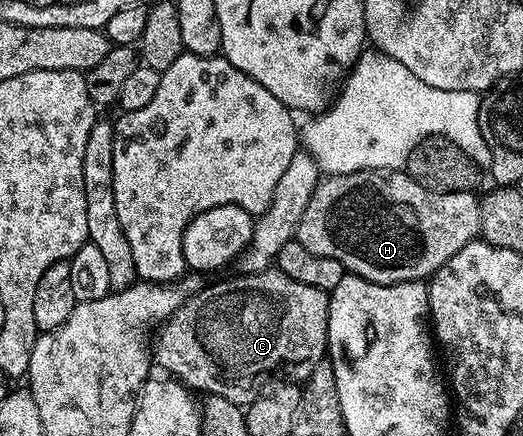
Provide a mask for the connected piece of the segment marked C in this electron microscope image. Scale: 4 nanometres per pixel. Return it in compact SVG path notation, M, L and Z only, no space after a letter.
M276 266L262 272L237 274L234 280L221 280L202 292L194 291L179 310L171 313L158 327L161 329L151 348L151 360L165 371L162 373L194 393L227 398L227 402L248 406L274 378L296 378L303 382L317 363L326 359L328 317L329 293L287 278Z

